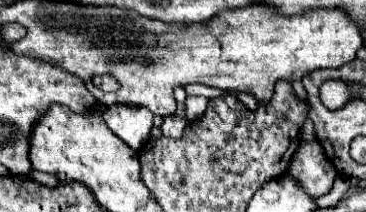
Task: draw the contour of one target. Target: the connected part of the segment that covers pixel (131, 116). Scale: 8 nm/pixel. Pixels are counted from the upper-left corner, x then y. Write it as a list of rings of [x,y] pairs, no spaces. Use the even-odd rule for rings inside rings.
[[[112,105],[104,111],[106,125],[132,149],[140,151],[146,145],[154,115],[146,107],[132,105]]]

